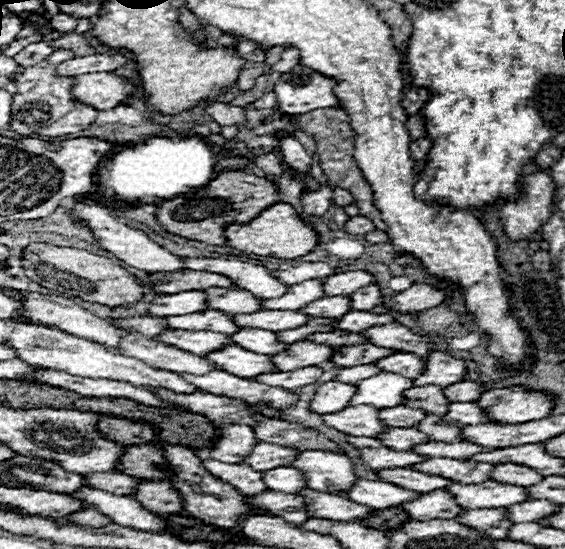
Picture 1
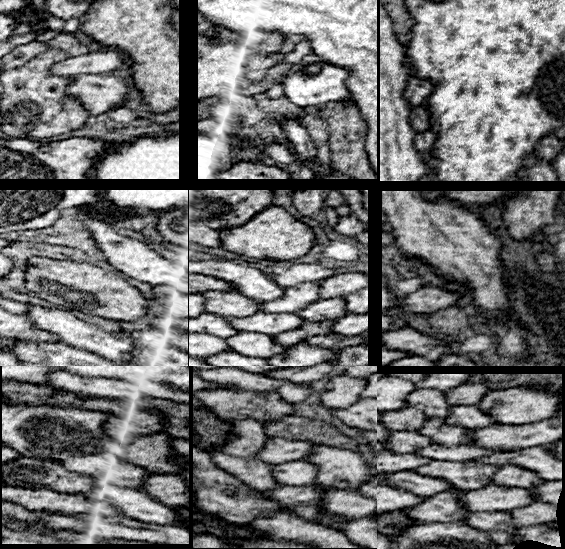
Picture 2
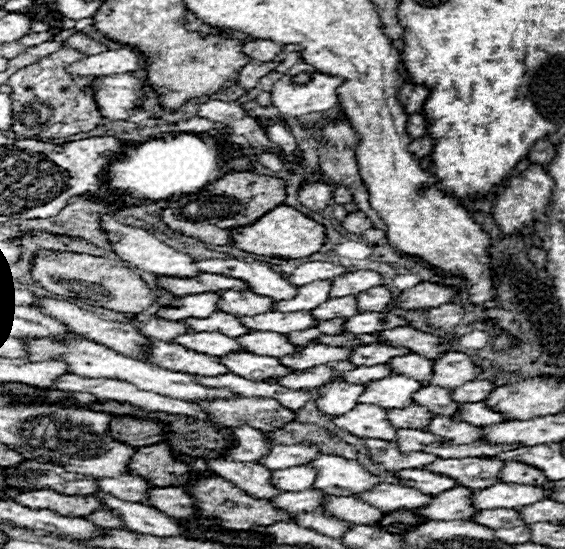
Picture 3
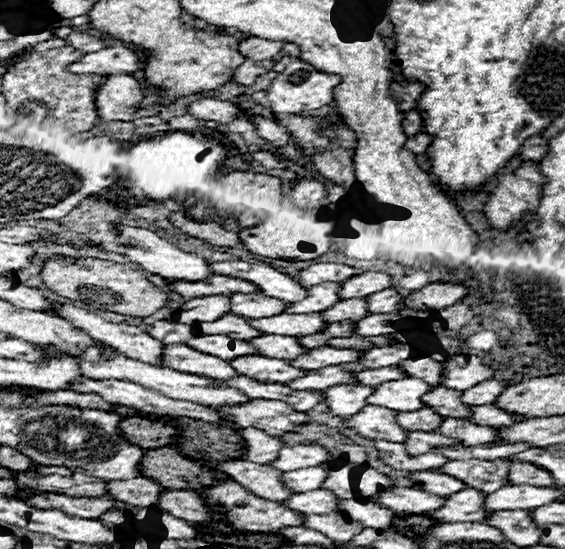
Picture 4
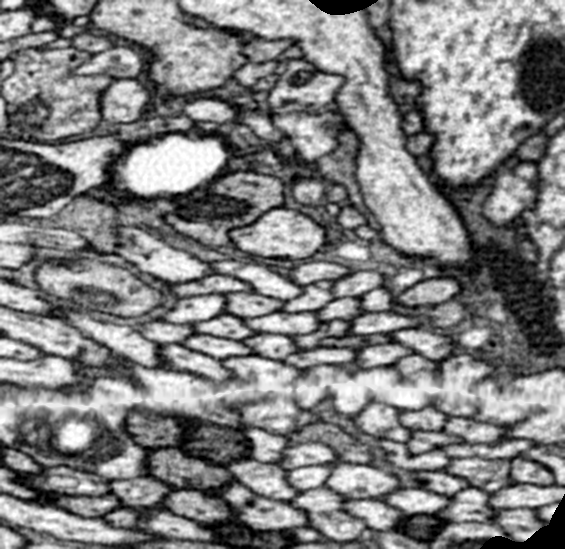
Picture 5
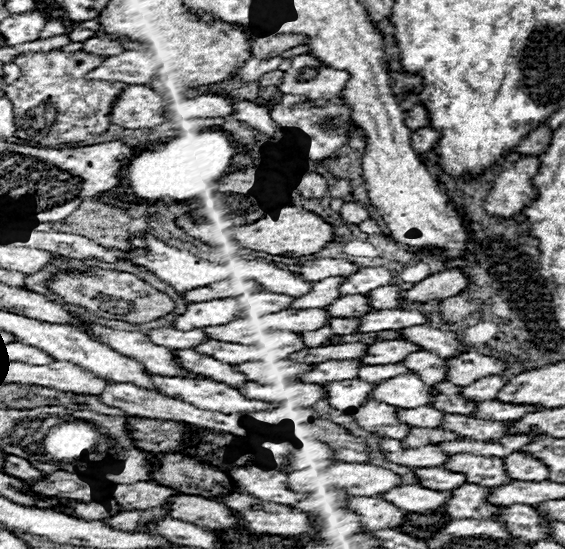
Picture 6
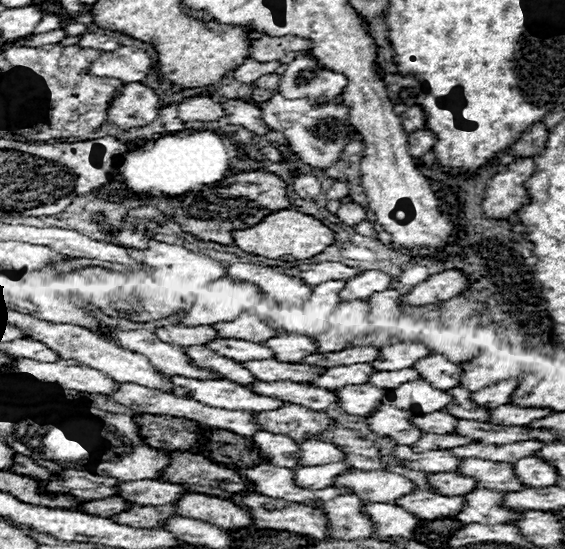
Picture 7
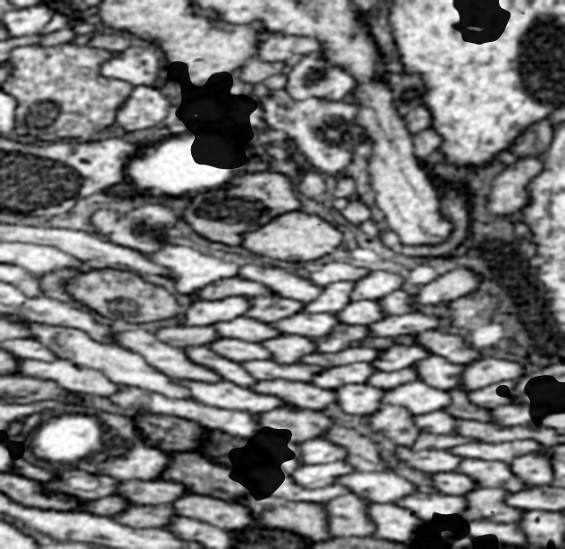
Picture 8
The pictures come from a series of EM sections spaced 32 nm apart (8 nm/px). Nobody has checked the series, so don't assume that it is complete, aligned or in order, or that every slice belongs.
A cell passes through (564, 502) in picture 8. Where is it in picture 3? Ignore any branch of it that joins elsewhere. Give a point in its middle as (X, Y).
(500, 496)

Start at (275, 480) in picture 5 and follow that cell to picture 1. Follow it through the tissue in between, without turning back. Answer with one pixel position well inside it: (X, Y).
(242, 476)

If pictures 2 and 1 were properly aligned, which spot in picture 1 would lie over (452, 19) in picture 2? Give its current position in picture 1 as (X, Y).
(448, 26)

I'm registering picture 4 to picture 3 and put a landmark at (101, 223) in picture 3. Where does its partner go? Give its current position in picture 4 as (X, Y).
(107, 224)

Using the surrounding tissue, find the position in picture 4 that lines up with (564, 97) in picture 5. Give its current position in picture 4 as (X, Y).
(563, 96)

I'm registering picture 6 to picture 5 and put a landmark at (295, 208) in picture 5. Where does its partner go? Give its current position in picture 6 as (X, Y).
(298, 204)

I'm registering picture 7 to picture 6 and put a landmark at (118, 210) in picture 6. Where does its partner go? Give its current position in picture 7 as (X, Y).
(110, 205)

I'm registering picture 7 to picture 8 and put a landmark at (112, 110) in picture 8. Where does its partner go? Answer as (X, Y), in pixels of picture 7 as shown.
(106, 109)

